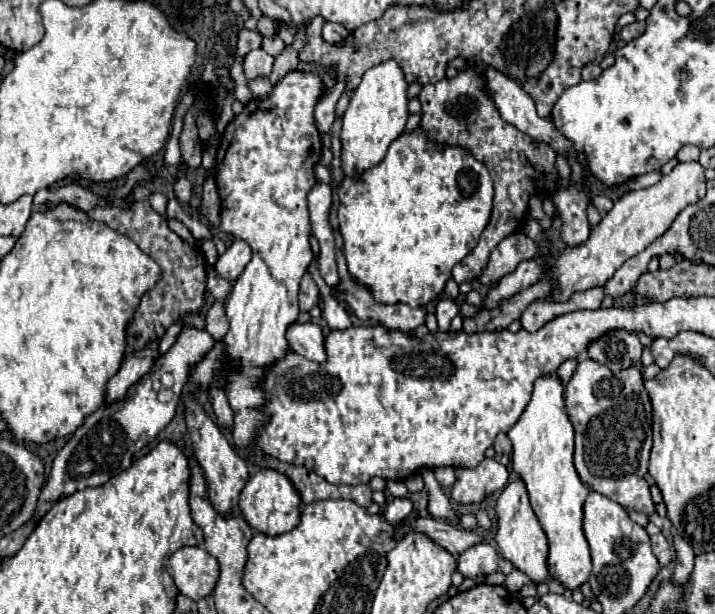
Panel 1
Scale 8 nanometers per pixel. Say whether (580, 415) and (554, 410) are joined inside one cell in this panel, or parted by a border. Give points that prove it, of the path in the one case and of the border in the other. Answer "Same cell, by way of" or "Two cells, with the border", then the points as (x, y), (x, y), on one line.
Two cells, with the border (564, 385), (567, 414), (571, 418), (573, 428), (575, 429), (575, 470), (581, 482), (586, 484), (590, 491)

